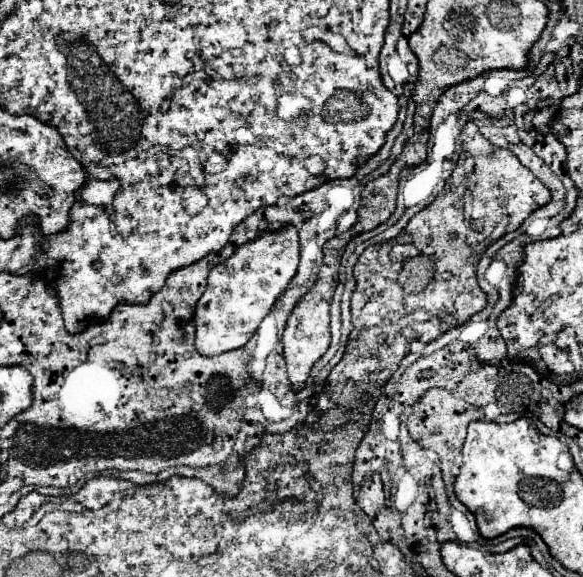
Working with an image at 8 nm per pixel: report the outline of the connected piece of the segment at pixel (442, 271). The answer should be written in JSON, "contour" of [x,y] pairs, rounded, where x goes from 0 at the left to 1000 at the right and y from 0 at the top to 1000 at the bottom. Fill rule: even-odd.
{"contour":[[[801,211],[791,229],[791,267],[760,326],[760,340],[750,340],[732,360],[715,367],[688,409],[630,426],[605,464],[612,489],[602,513],[605,575],[585,620],[585,631],[605,631],[605,679],[619,679],[619,686],[654,686],[660,662],[698,617],[708,589],[743,593],[760,575],[798,562],[825,541],[835,527],[815,478],[825,440],[842,419],[887,399],[897,381],[938,354],[942,343],[945,333],[883,267],[846,253],[811,211]],[[715,444],[739,447],[750,478],[743,478],[719,510],[698,510],[681,492],[681,478],[691,458]]]}

